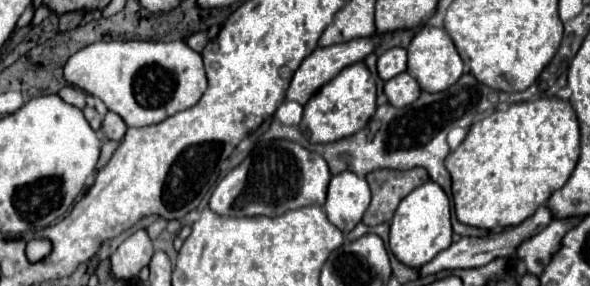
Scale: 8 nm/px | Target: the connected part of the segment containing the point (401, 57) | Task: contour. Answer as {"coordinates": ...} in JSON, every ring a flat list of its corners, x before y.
{"coordinates":[[391,48,377,60,377,72,383,80,391,80,405,70,407,70,407,50,405,48]]}

